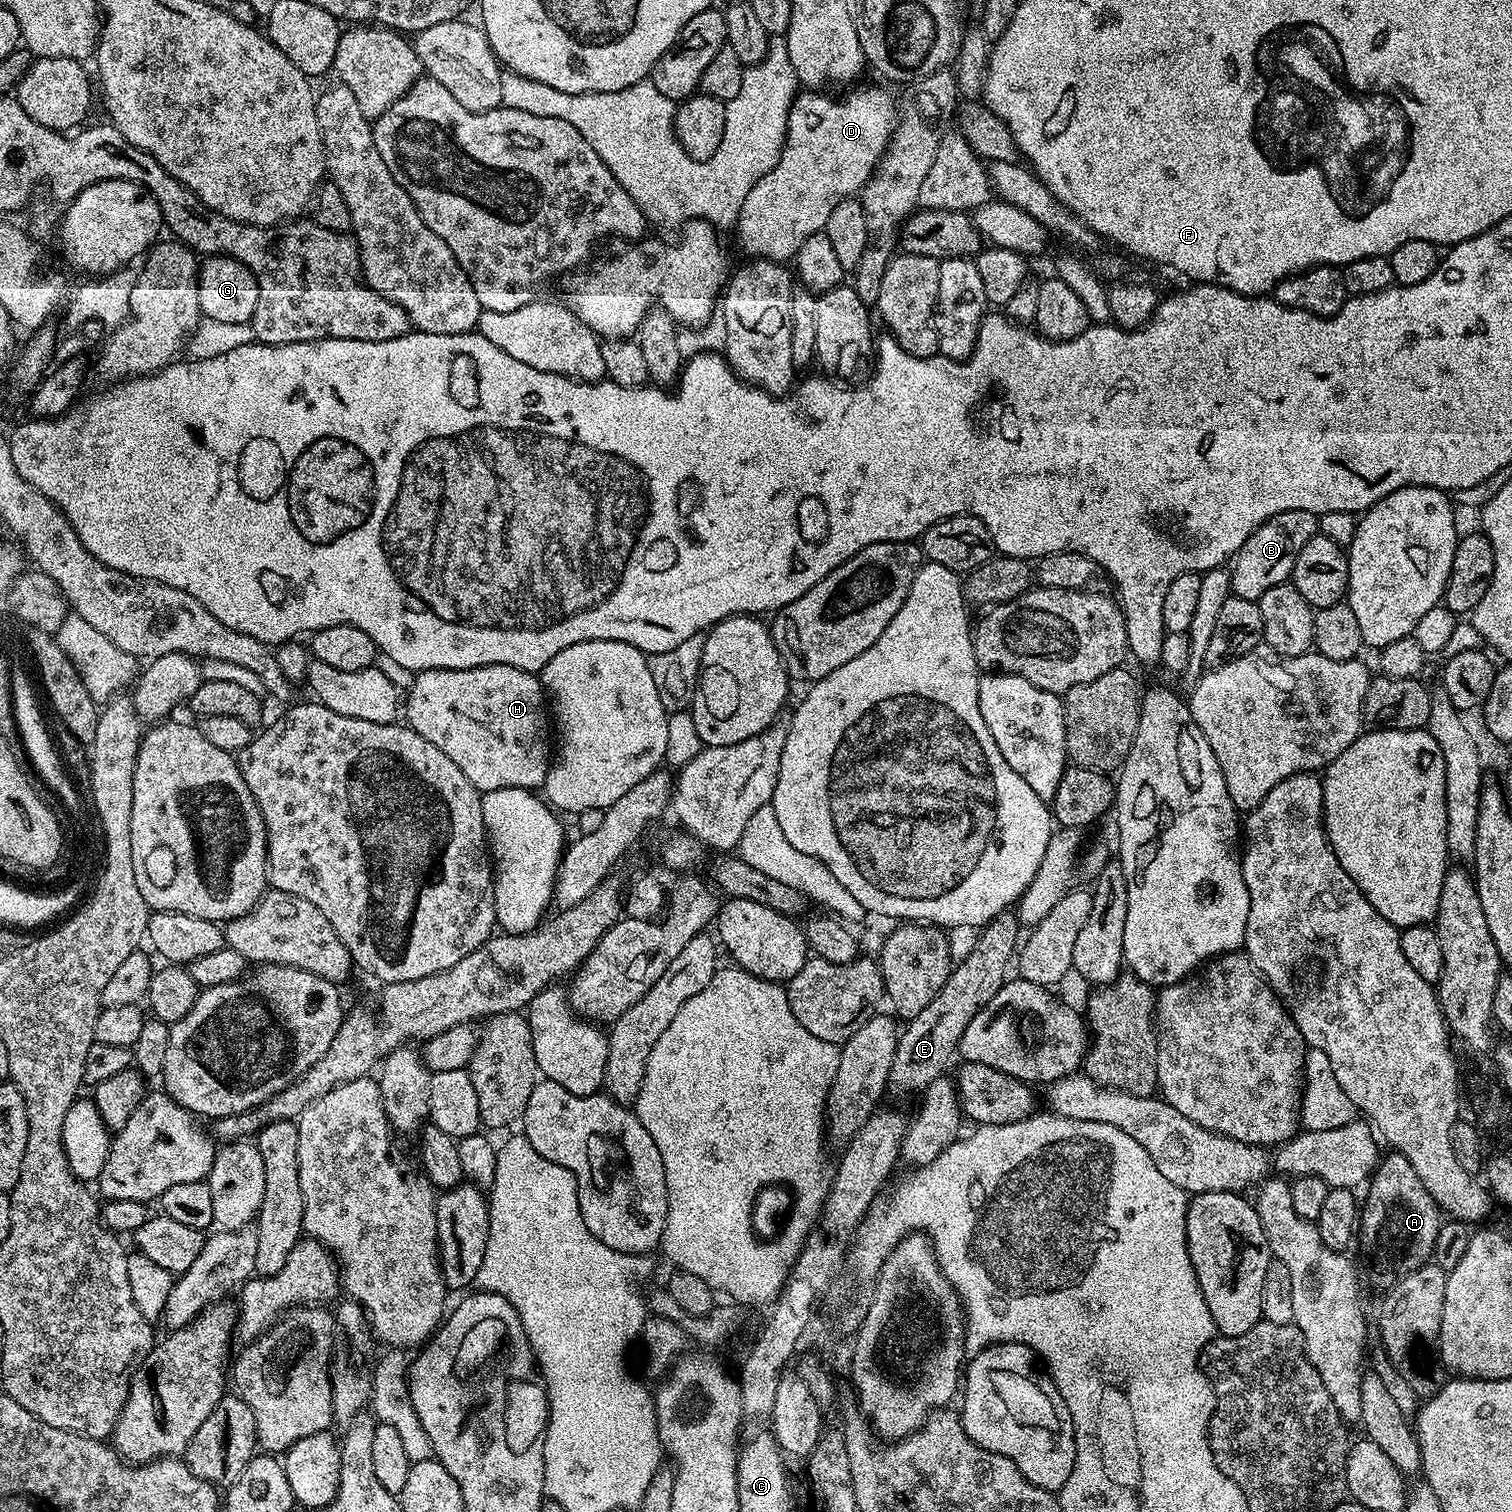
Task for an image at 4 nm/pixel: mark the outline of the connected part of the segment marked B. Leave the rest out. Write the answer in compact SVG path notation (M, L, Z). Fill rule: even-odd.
M1282 510L1282 514L1274 514L1262 526L1258 526L1242 542L1230 564L1232 573L1232 595L1247 600L1259 601L1270 586L1285 583L1294 570L1294 562L1298 562L1298 554L1302 554L1302 546L1310 542L1318 534L1317 513L1306 510Z

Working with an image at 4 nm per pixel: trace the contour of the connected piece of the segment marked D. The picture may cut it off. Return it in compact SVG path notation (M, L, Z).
M862 88L856 94L835 100L824 90L804 90L792 101L788 115L788 133L784 136L784 149L770 174L758 178L754 190L742 202L734 233L752 258L767 258L788 262L796 251L816 232L824 231L826 218L834 214L838 202L855 197L868 183L876 165L888 148L892 131L898 119L898 104L884 88Z

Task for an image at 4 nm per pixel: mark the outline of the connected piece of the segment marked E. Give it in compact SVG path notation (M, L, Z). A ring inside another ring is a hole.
M1011 911L1004 912L979 929L977 936L980 937L973 942L964 961L961 964L959 961L946 978L946 986L942 986L942 990L934 994L934 1002L930 1002L930 1006L926 1006L926 1010L922 1010L918 1018L903 1025L888 1075L888 1087L893 1093L923 1093L928 1084L934 1082L934 1078L945 1075L947 1068L944 1067L951 1062L952 1055L957 1055L962 1034L966 1026L970 1026L970 1018L981 1012L990 998L994 998L994 994L998 994L998 990L1005 984L1009 975L1008 963L1011 960L1013 963L1018 952L1018 941L1022 936L1019 919Z

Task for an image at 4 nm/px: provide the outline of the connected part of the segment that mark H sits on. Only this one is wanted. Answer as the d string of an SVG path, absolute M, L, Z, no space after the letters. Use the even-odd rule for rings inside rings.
M505 664L478 666L477 668L467 668L466 670L435 668L425 672L417 672L416 681L413 682L412 687L407 689L406 692L406 724L407 727L413 728L418 734L422 734L422 738L426 738L426 742L434 742L434 746L438 746L438 750L442 750L442 754L446 754L446 758L450 758L450 762L454 762L454 766L458 766L458 770L462 770L462 774L466 774L466 778L470 778L472 785L482 794L490 790L502 790L503 788L536 790L543 785L545 778L548 776L550 757L554 752L554 744L553 741L552 744L548 741L550 712L546 707L544 686L541 684L537 673L518 670L514 666L506 666Z

